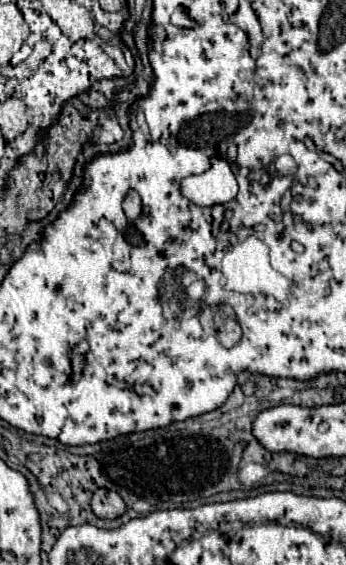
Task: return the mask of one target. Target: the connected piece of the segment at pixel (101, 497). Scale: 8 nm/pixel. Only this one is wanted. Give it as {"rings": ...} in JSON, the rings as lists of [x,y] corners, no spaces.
{"rings":[[[97,489],[91,499],[91,509],[101,519],[117,519],[125,513],[125,501],[109,489]]]}

